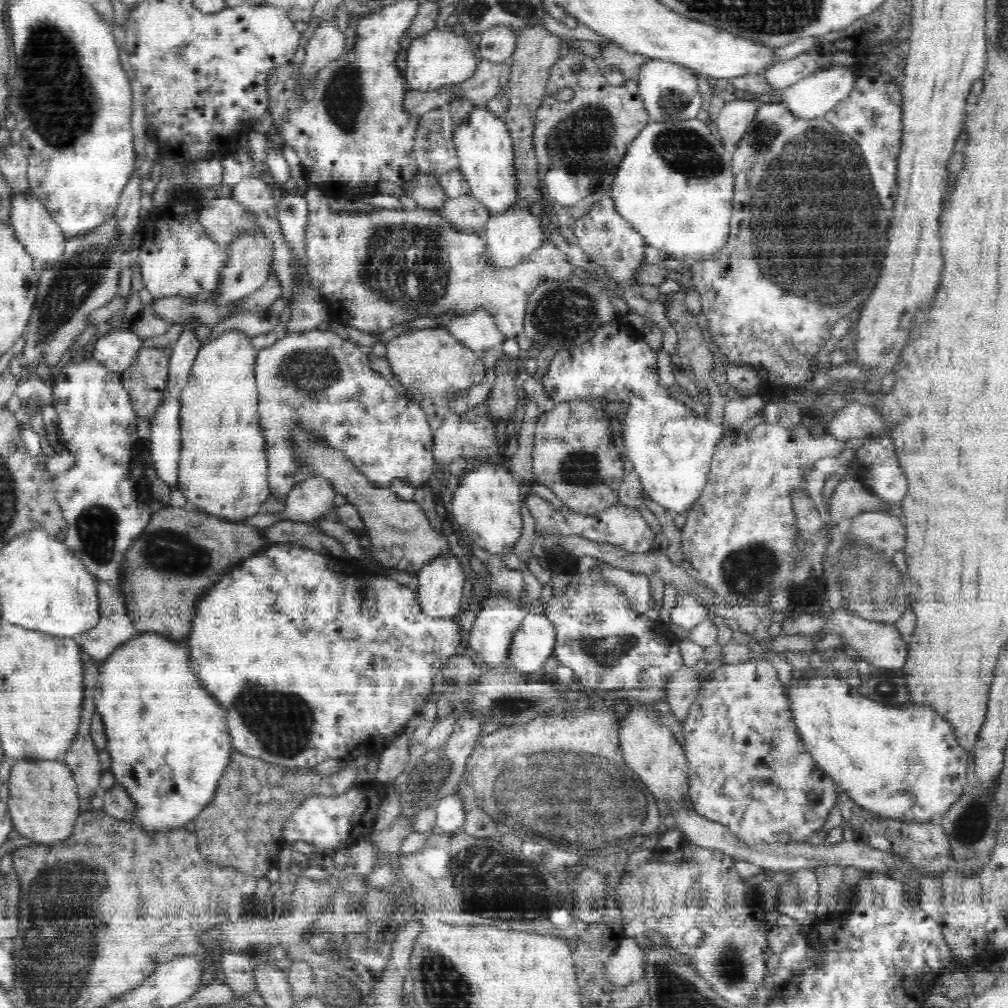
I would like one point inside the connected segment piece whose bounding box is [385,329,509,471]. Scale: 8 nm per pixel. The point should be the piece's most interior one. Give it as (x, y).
(435, 368)

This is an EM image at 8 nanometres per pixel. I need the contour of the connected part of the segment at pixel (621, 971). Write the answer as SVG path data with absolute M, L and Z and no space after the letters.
M622 938L605 968L609 979L615 984L624 985L640 980L645 974L646 946L642 938Z

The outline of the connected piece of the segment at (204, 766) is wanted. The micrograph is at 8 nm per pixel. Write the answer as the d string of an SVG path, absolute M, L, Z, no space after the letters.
M138 632L99 664L102 668L95 678L100 692L93 697L106 728L106 748L112 759L110 774L130 797L132 818L150 839L186 828L213 801L235 751L228 710L208 690L202 690L204 683L194 674L188 644L185 638L170 638L161 632Z

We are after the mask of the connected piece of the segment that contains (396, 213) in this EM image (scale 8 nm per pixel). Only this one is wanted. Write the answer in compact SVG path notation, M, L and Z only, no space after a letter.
M316 186L307 190L309 215L305 229L305 274L308 283L323 297L329 321L352 326L360 332L380 332L422 316L467 315L483 310L485 317L491 318L500 332L517 339L527 348L529 341L524 341L523 318L532 292L542 281L568 278L577 271L558 247L548 243L538 247L519 264L496 267L483 233L470 233L454 227L438 208L430 209L418 204L413 210L376 208L372 213L362 210L335 212L328 205L327 198Z

